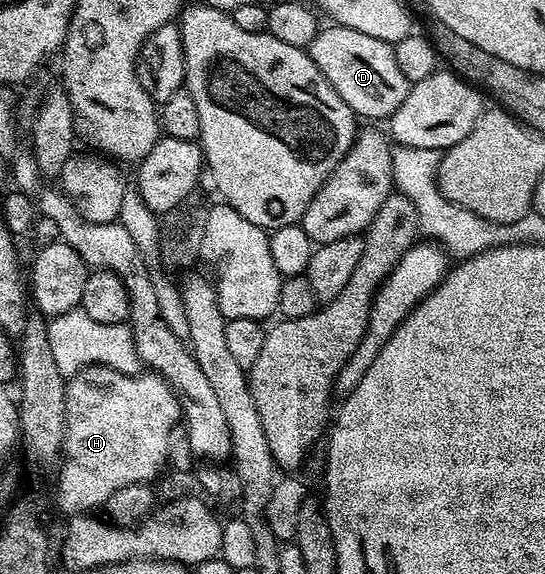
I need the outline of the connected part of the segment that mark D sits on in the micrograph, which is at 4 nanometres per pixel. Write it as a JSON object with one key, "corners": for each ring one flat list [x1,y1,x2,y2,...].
{"corners":[[342,24,329,27,323,27,316,38,312,38,308,49,312,62,334,87,336,94,348,102,355,117,367,116,370,122,385,121,400,102,404,102,411,85,396,66,394,45,380,42,380,38,371,38,369,34,360,34,360,30,352,30]]}

